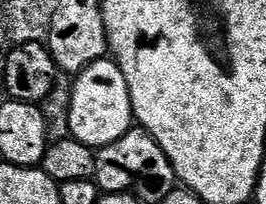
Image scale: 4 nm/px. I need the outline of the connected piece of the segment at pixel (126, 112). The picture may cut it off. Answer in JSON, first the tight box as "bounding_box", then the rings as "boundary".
{"bounding_box":[69,57,134,149],"boundary":[[[104,57],[97,59],[90,64],[84,71],[76,76],[73,83],[73,96],[69,99],[69,131],[72,138],[77,139],[80,143],[94,149],[100,149],[119,141],[123,133],[127,133],[134,126],[133,106],[129,97],[127,83],[123,73],[117,68],[116,62],[112,58]]]}

